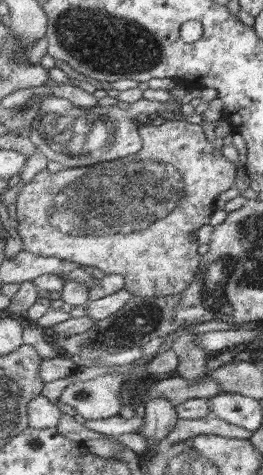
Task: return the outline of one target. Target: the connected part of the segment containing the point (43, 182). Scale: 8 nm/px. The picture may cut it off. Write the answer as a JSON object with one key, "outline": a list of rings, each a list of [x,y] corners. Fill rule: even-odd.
{"outline":[[[174,118],[146,119],[141,120],[139,134],[143,147],[130,156],[98,165],[63,168],[57,173],[48,169],[37,173],[17,196],[16,231],[24,251],[92,266],[105,275],[122,275],[125,290],[134,296],[172,296],[188,289],[198,275],[203,256],[198,255],[198,243],[190,239],[190,233],[209,223],[216,197],[234,185],[238,167],[202,137],[196,123]],[[54,195],[60,225],[50,225],[46,217],[48,207],[54,205]]]}

